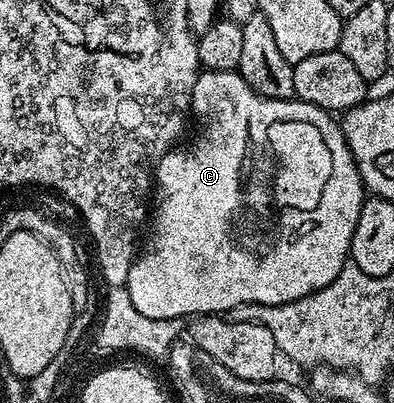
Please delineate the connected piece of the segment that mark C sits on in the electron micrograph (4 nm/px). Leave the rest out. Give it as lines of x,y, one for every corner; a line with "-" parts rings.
200,71
193,86
190,115
193,117
193,124
199,127
195,141
192,144
184,143
182,146
170,148
155,165
153,184
157,189
157,196
159,192
159,205
156,208
154,205
153,208
153,219
150,221
151,237
147,240
147,249
144,252
142,249
131,263
125,285
133,306
146,318
151,319
194,318
208,314
226,314
231,307
241,303
280,306
281,303
293,302
329,286
341,272
343,264
349,260
353,230
357,226
357,218
361,214
365,199
363,179
357,170
347,139
343,136
340,121
323,108
298,98
265,100
251,89
249,82
245,82
245,78
241,78
238,71

